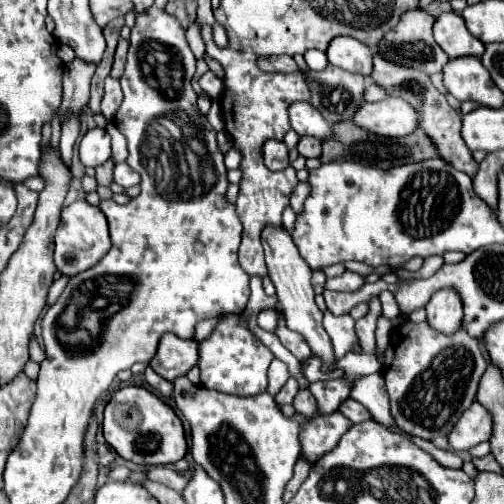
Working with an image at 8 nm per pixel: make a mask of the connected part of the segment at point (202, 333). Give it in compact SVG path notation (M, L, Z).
M206 319L206 321L200 321L196 327L194 327L194 339L196 341L202 341L206 339L210 333L212 333L212 327L216 325L218 319Z

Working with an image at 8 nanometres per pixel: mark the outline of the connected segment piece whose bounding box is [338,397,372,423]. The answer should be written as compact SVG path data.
M346 399L346 401L342 401L340 403L340 407L338 407L338 411L342 413L342 415L346 415L352 423L362 423L362 421L370 421L370 411L368 409L364 409L364 405L360 405L358 401L354 401L354 399Z

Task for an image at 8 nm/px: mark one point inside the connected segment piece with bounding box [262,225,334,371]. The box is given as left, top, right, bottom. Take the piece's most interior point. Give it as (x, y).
(290, 274)

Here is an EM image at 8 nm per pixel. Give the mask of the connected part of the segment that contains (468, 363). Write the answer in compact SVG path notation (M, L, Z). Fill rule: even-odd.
M428 321L400 323L392 329L382 369L396 425L428 441L448 435L460 415L472 405L486 365L488 361L484 359L480 341L470 337L462 327L452 335L444 335L436 333Z

